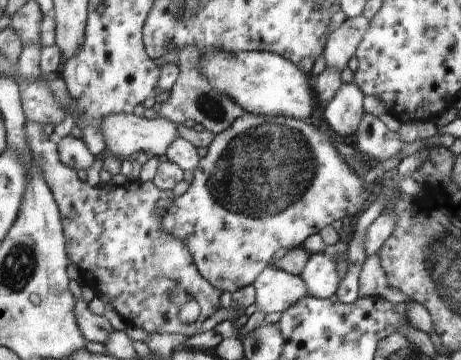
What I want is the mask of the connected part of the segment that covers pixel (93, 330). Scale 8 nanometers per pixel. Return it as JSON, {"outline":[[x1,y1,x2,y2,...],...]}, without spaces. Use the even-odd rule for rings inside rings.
{"outline":[[81,292,76,298,75,318,83,336,94,343,104,343,110,332,114,330,108,319,90,312,87,306,87,294]]}

